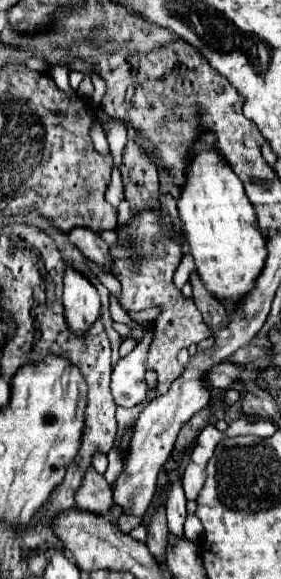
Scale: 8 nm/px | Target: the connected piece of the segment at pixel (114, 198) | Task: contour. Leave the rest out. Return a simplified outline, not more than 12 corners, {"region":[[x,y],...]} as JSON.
{"region":[[118,168],[112,172],[106,202],[118,208],[124,192],[122,192],[120,172]]}

